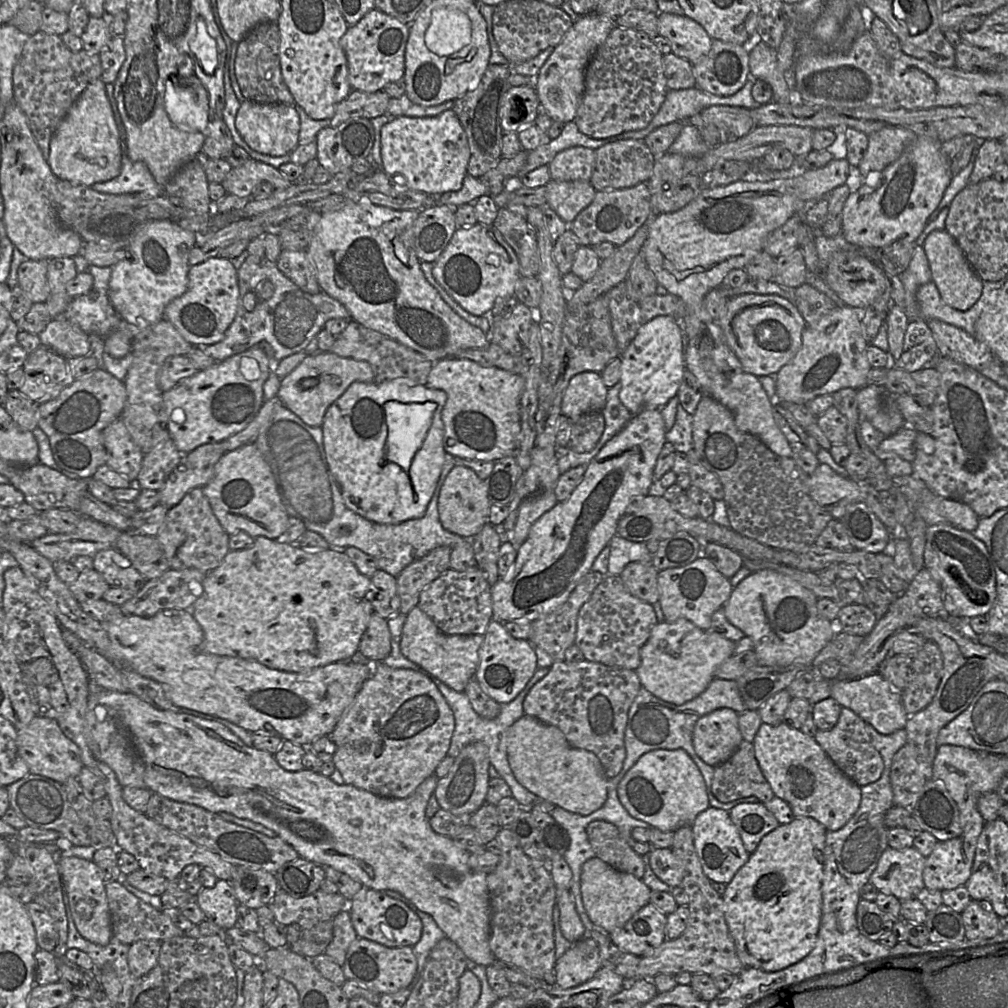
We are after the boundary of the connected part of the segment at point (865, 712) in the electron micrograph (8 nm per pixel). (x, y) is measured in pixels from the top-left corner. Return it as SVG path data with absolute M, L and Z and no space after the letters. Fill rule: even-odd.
M879 673L858 679L835 679L831 681L831 697L841 707L846 707L861 717L866 724L872 725L880 734L889 735L905 728L908 714L904 709L900 694L894 686Z

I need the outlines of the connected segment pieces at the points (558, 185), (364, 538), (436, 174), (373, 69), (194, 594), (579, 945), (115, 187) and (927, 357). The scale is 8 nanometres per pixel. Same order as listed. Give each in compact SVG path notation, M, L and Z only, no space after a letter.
M550 180L547 185L547 206L552 208L568 225L594 199L596 190L590 181Z
M280 403L272 417L261 428L255 444L272 470L282 503L289 516L302 520L307 530L319 533L332 548L346 549L353 546L373 556L378 569L388 572L395 578L407 565L422 558L431 550L440 546L453 548L463 540L472 539L449 532L440 522L438 512L440 489L446 476L455 466L455 457L447 452L425 515L399 524L382 524L366 519L344 503L339 485L326 461L321 427L307 425Z
M449 109L436 116L392 118L381 128L381 158L382 170L394 178L395 188L406 184L411 190L440 196L462 187L470 149L460 120Z
M373 9L355 25L349 26L340 39L348 64L348 81L352 90L366 93L382 91L387 84L402 80L405 74L405 49L409 24Z
M169 568L159 577L147 580L144 587L120 608L124 615L141 617L152 617L165 609L191 610L200 595L196 587L205 576L205 572L194 568Z
M583 937L556 960L553 972L556 984L569 989L592 979L601 967L598 944L590 937Z
M120 141L122 154L121 173L115 179L95 183L92 189L103 194L140 193L156 198L163 194L163 188L157 184L147 165L142 162L132 162L127 154L126 141Z
M921 318L911 320L905 331L902 354L898 360L891 361L891 367L913 373L923 369L936 354L938 354L938 347L927 322Z

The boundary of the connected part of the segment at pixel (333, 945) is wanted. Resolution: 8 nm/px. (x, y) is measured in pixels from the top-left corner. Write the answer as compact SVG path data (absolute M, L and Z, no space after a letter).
M347 908L338 912L333 918L332 939L324 954L342 967L350 944L357 938Z

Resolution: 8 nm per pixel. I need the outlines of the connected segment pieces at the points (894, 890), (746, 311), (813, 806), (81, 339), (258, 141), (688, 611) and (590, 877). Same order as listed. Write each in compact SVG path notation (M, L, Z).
M888 847L881 855L869 883L878 891L894 895L900 901L916 898L923 889L925 859L917 849Z
M746 293L728 300L726 308L719 319L726 343L741 363L742 369L757 377L773 376L795 356L801 347L802 332L806 322L796 306L778 295Z
M762 722L753 740L755 757L774 795L786 801L794 817L811 817L827 831L842 828L857 811L861 789L827 756L814 737L784 722Z
M64 317L53 319L39 337L41 346L66 359L91 354L90 335Z
M244 100L237 112L235 125L249 147L264 155L289 155L299 145L300 118L293 105L260 104Z
M704 554L693 562L658 572L659 600L664 620L667 622L685 618L702 630L710 627L711 617L728 601L733 586L730 580L720 573L715 565Z
M597 857L587 860L581 869L581 896L591 922L610 933L622 927L642 907L651 902L651 889L632 874L618 871Z

